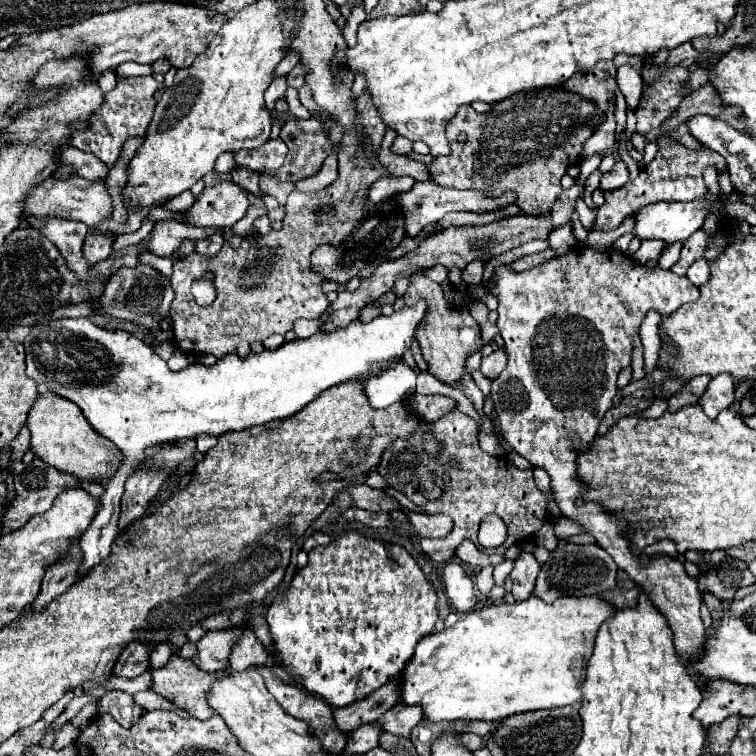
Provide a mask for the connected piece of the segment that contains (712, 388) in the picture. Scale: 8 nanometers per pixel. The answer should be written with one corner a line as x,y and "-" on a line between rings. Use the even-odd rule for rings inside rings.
723,373
709,383
709,387
699,399
699,407
707,417
715,419
723,409
727,409
735,401
733,395
735,395
735,387
733,387
731,375

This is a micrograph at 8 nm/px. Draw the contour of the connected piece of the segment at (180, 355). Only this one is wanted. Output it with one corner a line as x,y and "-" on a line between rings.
175,351
173,357
167,361
167,365
169,365
171,371
179,371
179,369
183,369
183,367
189,365
189,359
187,359
187,355
183,351

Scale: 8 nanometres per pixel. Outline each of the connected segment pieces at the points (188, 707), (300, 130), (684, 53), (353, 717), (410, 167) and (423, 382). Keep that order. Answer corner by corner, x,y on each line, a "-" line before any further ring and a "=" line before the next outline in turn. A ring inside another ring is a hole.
175,653
169,663
161,669
149,669
151,673
151,691
155,691
157,695
165,697
167,701
171,701
177,709
187,711
191,717
195,719
207,719
211,717
211,707
207,703
207,691
211,689
211,683
215,683
215,679
221,679
223,675
227,675
227,671
217,671
217,673
205,673
199,667
195,667
195,663
191,663
191,659
183,659
179,653
=
315,117
287,119
283,123
281,139
289,147
285,165
279,171
275,171
275,175
281,181
295,183
299,179
315,175
323,161
333,153
331,143
327,143
325,129
=
689,41
689,43
683,43
683,47
677,47
675,51
671,51
671,55
669,55
669,65
681,63
681,61
685,61
685,59
691,59
691,61
699,61
699,59
701,59
691,41
=
399,679
387,681
383,687
367,695
367,699
335,709
335,721
339,723
339,729
345,733
355,731
361,723
371,723
377,721
383,713
387,713
399,699
401,699
401,683
=
387,129
385,137
381,142
381,150
379,153
379,161
385,169
394,177
411,176
416,181
429,180
429,172
425,164
421,164
413,159
408,159
408,156
393,155
389,151
393,139
395,139
395,131
-
387,143
387,145
385,145
=
410,350
404,353
404,360
409,367
417,373
416,392
422,395
445,395
457,403
459,403
459,411
467,413
469,417
473,417
477,421
477,429
479,433
483,431
483,417
475,411
473,403
465,396
465,394
452,386
442,383
428,371
421,371

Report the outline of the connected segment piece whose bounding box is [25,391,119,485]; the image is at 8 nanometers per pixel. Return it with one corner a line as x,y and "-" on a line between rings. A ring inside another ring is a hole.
49,391
37,395
25,423
31,431
31,451
59,471
79,475
79,479
83,481
107,485
107,479
111,479
113,471
117,471
119,467
119,449
113,443
107,443
107,439
103,439
101,435
95,435
87,419
83,419
79,407
75,407
75,403
71,403
69,399
63,399

